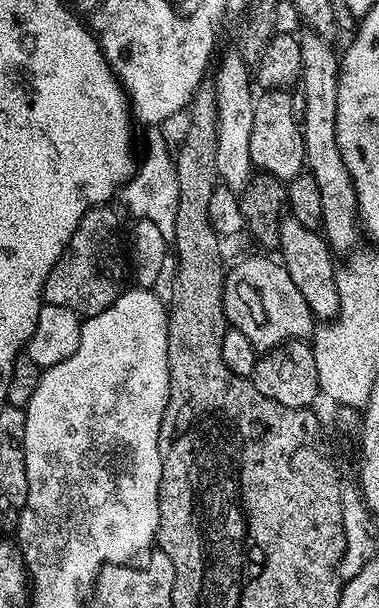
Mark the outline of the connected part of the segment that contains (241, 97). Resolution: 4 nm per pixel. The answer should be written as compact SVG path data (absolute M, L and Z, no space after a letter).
M240 51L227 53L218 66L216 63L215 72L216 68L215 91L217 93L219 147L217 157L215 157L215 166L220 183L240 194L255 170L251 162L251 122L255 122L255 114L253 113L255 88L251 83L251 68L245 64Z

